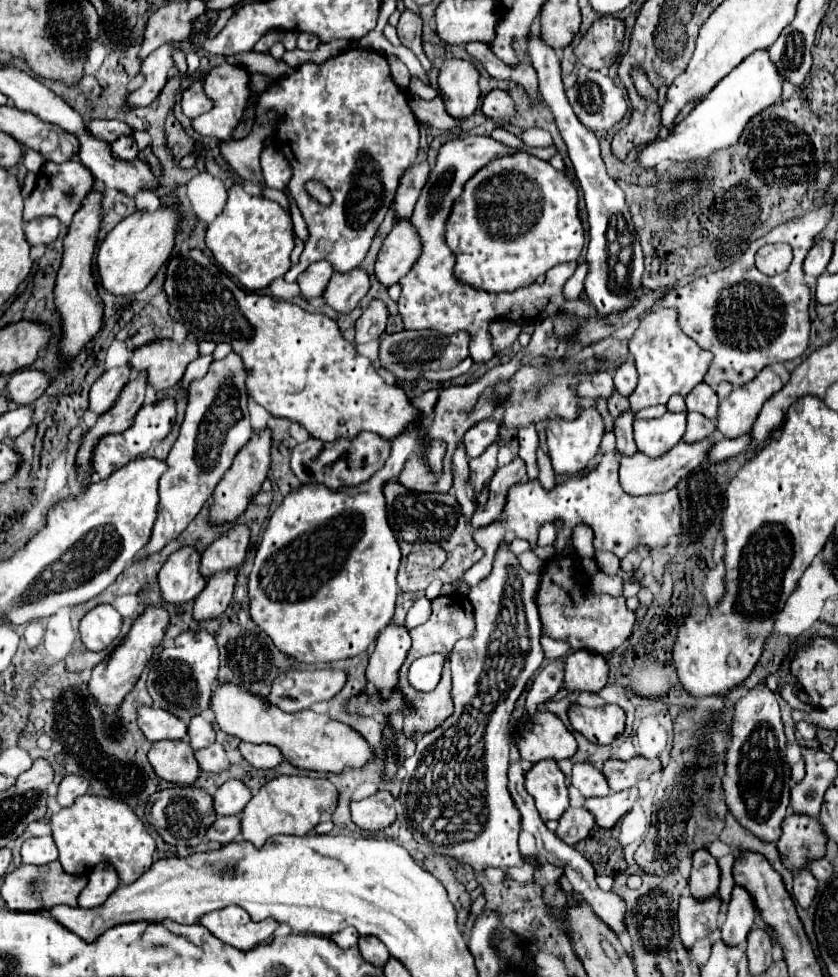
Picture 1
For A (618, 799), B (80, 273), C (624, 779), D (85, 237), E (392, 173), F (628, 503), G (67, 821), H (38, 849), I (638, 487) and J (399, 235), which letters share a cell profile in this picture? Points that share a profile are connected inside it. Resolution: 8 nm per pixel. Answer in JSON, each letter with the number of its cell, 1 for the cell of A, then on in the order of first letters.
{"A":1,"B":2,"C":3,"D":2,"E":4,"F":5,"G":6,"H":7,"I":8,"J":9}

